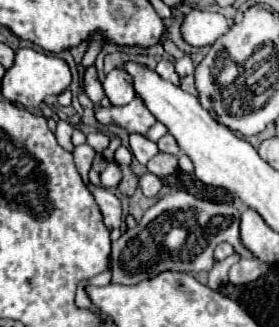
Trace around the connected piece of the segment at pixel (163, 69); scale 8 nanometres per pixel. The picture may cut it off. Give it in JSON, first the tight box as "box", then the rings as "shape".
{"box":[157,59,179,85],"shape":[[[161,59],[159,65],[157,65],[157,73],[163,77],[163,79],[169,79],[171,83],[179,85],[179,79],[177,79],[177,73],[173,69],[173,63],[169,59]]]}

